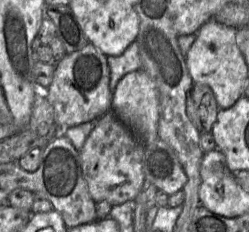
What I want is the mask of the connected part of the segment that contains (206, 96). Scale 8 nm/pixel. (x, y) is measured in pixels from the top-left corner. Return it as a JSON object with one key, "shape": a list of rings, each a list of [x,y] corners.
{"shape":[[[193,84],[186,96],[186,113],[200,133],[211,132],[218,110],[212,90],[203,84]]]}

